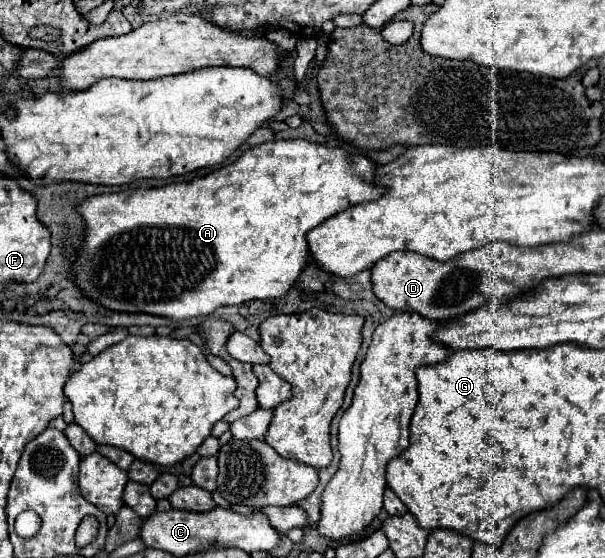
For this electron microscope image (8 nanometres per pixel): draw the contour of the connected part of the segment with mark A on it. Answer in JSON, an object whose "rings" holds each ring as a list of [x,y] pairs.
{"rings":[[[283,139],[283,141],[261,143],[261,145],[245,151],[235,163],[219,167],[203,177],[195,177],[193,181],[181,181],[181,183],[171,183],[171,185],[163,185],[163,187],[139,187],[139,189],[131,189],[131,191],[89,197],[79,205],[79,213],[87,223],[87,237],[85,237],[81,253],[77,255],[77,259],[73,263],[77,285],[83,289],[83,293],[89,299],[95,299],[97,303],[105,305],[107,309],[125,311],[125,313],[153,313],[153,315],[163,315],[163,317],[171,317],[171,319],[205,317],[221,305],[241,305],[241,303],[253,301],[253,299],[283,297],[297,283],[297,279],[301,277],[301,273],[311,257],[311,251],[307,247],[307,233],[311,229],[315,229],[317,225],[321,225],[325,219],[329,219],[329,217],[333,217],[353,205],[375,201],[385,193],[385,189],[375,183],[375,169],[377,169],[377,163],[371,157],[345,151],[343,147],[319,145],[319,143],[311,143],[305,139]]]}

